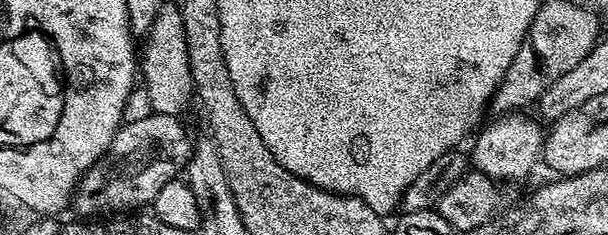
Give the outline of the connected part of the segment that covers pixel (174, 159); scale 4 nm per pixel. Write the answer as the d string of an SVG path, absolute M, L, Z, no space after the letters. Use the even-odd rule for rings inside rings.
M150 112L146 118L137 118L134 122L126 121L118 130L101 161L96 162L78 182L71 199L72 209L77 209L81 213L78 215L81 216L113 216L118 212L133 212L138 208L148 207L155 200L155 196L159 196L163 184L174 181L184 171L193 154L194 139L189 139L184 124L175 114Z

